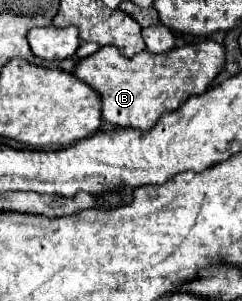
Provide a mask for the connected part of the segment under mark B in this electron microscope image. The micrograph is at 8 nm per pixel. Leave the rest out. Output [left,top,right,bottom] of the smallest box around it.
[73,40,225,132]

